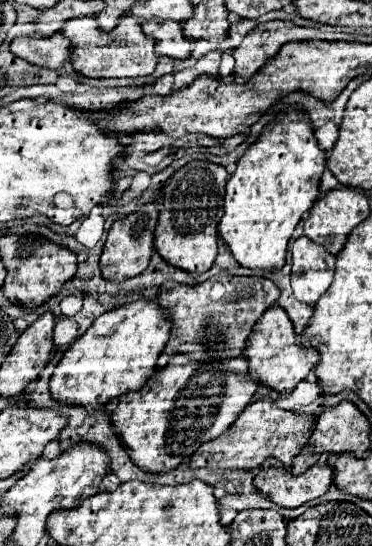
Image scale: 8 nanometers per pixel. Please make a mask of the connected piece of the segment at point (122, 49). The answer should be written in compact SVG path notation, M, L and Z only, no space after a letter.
M72 18L66 22L64 34L72 42L72 66L78 74L88 78L138 78L150 76L158 64L158 56L154 52L154 40L144 36L136 18L132 18L132 38L124 32L124 26L118 30L104 32L96 24L94 18Z

